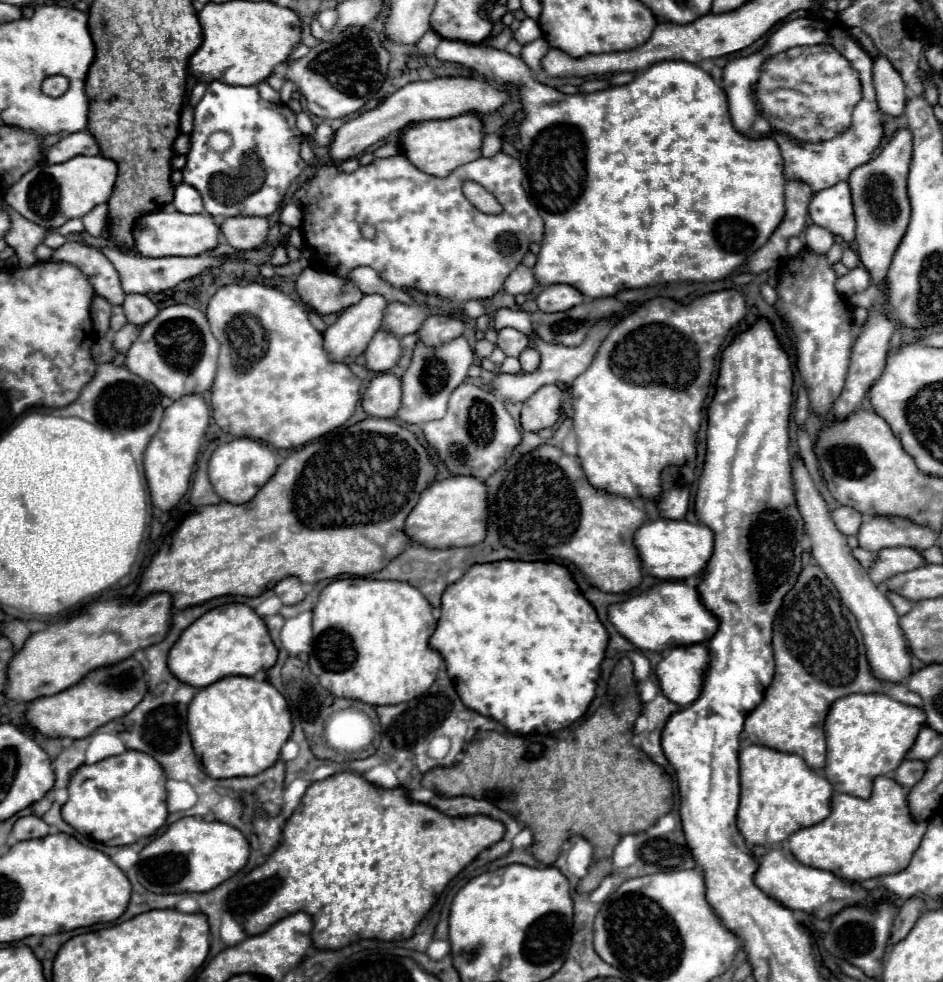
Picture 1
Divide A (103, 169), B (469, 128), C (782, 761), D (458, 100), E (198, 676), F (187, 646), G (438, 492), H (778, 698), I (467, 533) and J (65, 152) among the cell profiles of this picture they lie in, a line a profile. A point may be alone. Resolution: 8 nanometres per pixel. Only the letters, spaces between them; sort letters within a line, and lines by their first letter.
A
B
C
D
E F
G I
H
J

